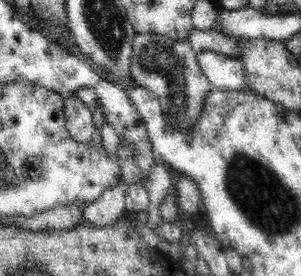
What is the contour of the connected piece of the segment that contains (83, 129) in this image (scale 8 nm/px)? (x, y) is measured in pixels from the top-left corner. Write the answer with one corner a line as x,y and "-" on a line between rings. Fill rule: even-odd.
69,93
64,96
65,128
71,133
75,141
83,144
90,143
93,125
93,112
75,95

